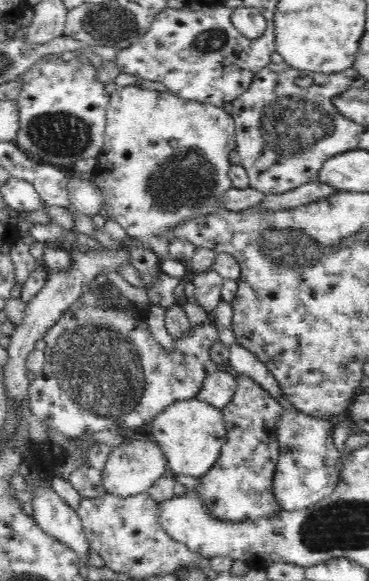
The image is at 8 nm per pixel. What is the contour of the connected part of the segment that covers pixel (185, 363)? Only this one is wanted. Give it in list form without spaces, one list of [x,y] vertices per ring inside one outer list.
[[[86,294],[84,299],[80,298],[64,310],[45,341],[45,365],[29,387],[29,410],[31,415],[68,439],[106,429],[114,432],[116,427],[138,432],[139,427],[152,421],[174,400],[195,397],[206,377],[219,368],[208,354],[212,345],[219,341],[217,330],[211,327],[208,319],[200,327],[193,327],[188,338],[178,340],[175,350],[165,351],[153,338],[146,319],[135,316],[135,311],[107,311],[97,305],[92,294]]]

